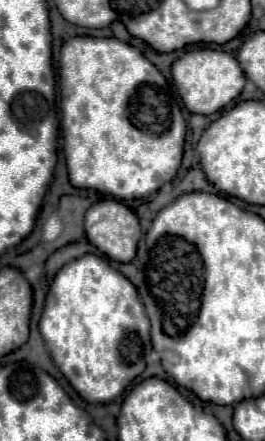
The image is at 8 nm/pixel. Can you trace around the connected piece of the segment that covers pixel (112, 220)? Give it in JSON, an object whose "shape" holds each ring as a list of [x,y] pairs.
{"shape":[[[110,198],[110,200],[102,200],[102,202],[96,202],[94,206],[90,206],[86,212],[84,228],[86,228],[86,236],[88,236],[90,244],[94,244],[108,258],[112,258],[116,262],[130,262],[134,258],[136,246],[140,240],[140,222],[134,216],[134,212],[128,206],[124,206],[122,202]]]}

